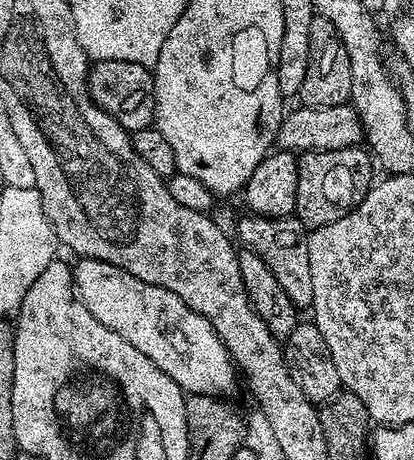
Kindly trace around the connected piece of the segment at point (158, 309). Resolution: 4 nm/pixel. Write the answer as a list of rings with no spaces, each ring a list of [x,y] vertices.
[[[78,258],[76,262],[72,264],[73,286],[87,313],[91,313],[99,325],[107,325],[111,333],[119,333],[123,341],[131,341],[143,357],[167,373],[182,391],[191,395],[229,397],[237,383],[239,387],[237,364],[215,333],[211,321],[195,313],[187,301],[179,301],[175,293],[159,289],[159,285],[147,285],[147,281],[131,277],[131,273],[119,269],[119,265],[107,265],[107,261],[98,259]]]

